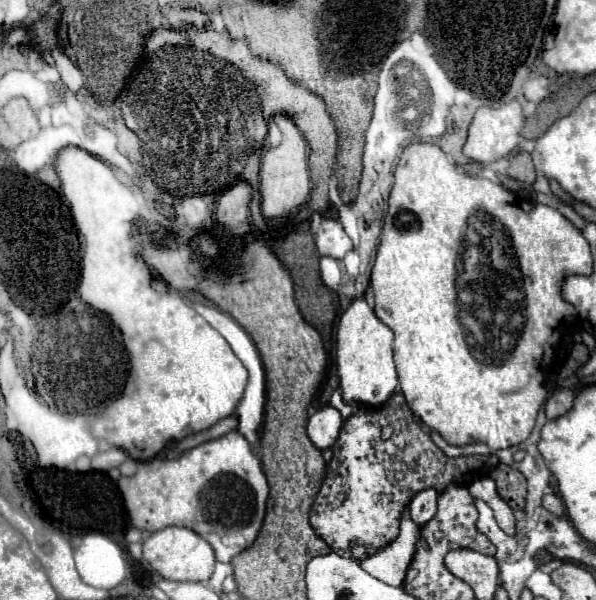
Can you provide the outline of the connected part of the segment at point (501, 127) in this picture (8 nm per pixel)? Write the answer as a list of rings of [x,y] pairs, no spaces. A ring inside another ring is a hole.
[[[516,100],[508,102],[500,108],[484,106],[476,112],[476,116],[474,116],[470,128],[468,128],[468,140],[462,148],[462,152],[464,152],[466,158],[480,162],[480,164],[488,164],[488,162],[494,162],[498,158],[504,158],[510,152],[514,152],[514,148],[518,146],[522,126],[524,126],[524,114],[522,114],[522,108]]]

